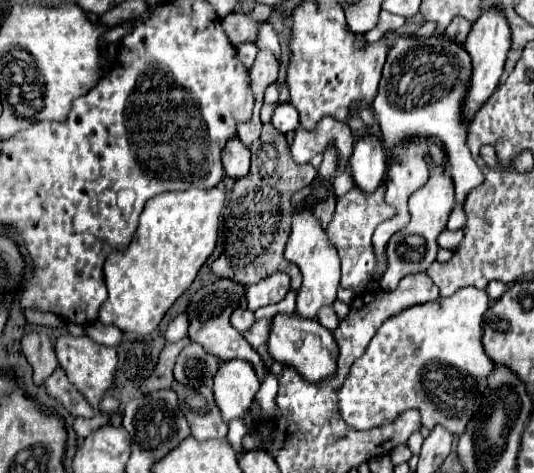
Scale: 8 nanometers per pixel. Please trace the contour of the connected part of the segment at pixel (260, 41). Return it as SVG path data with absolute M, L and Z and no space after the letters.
M258 22L258 36L256 36L256 46L260 50L270 50L277 60L280 60L281 46L278 44L276 30L270 22Z

